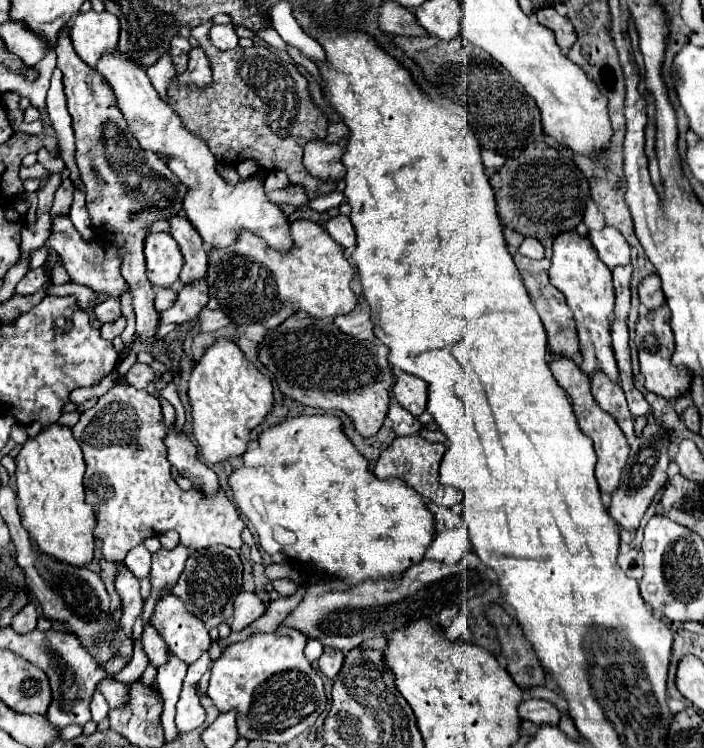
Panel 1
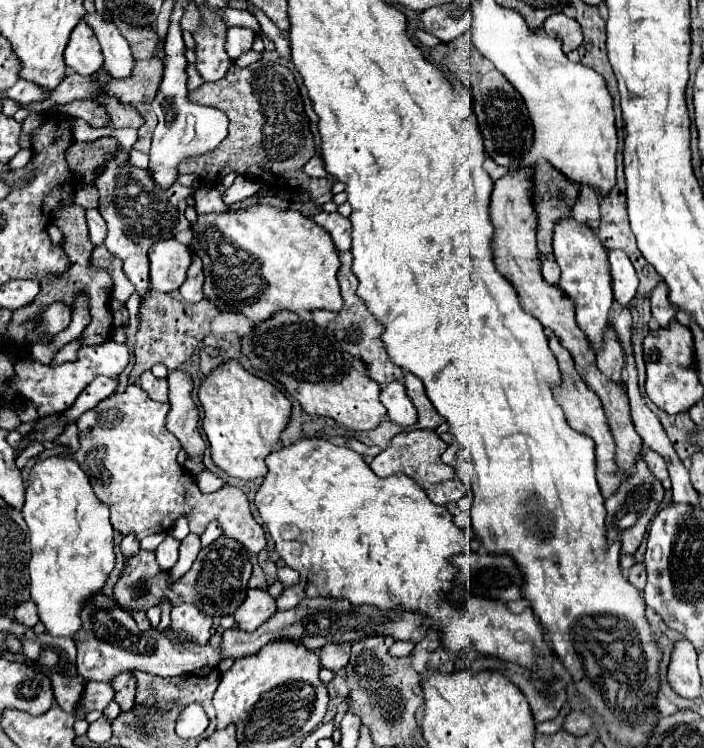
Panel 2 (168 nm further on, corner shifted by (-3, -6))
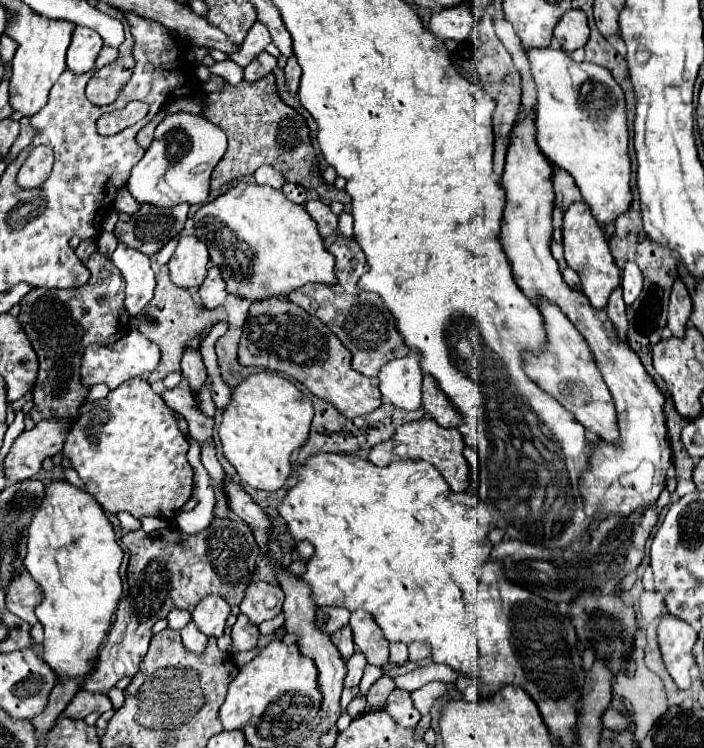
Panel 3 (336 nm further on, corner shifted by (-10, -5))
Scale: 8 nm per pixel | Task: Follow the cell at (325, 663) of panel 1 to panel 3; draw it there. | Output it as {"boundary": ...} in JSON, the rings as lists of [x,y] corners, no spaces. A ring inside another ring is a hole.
{"boundary":[[[350,627],[346,629],[338,629],[338,633],[332,635],[332,643],[336,645],[336,649],[342,653],[342,659],[348,661],[352,655],[354,655],[354,641],[352,641],[352,633],[350,633]]]}

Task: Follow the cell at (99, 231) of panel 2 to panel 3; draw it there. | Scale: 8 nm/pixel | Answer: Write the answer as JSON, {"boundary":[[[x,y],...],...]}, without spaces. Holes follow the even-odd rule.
{"boundary":[[[118,241],[118,247],[112,253],[112,263],[122,271],[126,279],[126,311],[136,317],[150,301],[156,285],[150,259]]]}

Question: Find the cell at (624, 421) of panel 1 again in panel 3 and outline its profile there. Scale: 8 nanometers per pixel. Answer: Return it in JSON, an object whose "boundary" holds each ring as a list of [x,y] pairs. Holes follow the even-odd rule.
{"boundary":[[[616,289],[610,295],[606,313],[608,313],[618,337],[626,339],[626,335],[628,335],[628,319],[626,319],[626,309],[624,309],[624,301],[622,301],[622,289]]]}

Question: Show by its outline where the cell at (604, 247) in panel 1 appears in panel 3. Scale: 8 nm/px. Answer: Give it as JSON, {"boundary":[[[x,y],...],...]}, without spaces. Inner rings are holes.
{"boundary":[[[626,261],[624,277],[622,277],[622,291],[626,305],[632,305],[642,291],[642,273],[634,261]]]}

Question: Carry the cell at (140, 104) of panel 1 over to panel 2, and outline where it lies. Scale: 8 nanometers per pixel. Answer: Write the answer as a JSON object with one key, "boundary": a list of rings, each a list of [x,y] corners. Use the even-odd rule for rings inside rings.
{"boundary":[[[85,14],[83,22],[91,26],[95,32],[101,52],[105,58],[103,68],[113,74],[113,78],[127,78],[135,66],[135,60],[131,56],[127,40],[119,34],[117,26],[111,20],[105,20],[101,14]]]}

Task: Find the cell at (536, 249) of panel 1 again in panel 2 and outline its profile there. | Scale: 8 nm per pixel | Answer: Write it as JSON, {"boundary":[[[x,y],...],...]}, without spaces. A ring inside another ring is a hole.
{"boundary":[[[541,256],[541,272],[543,272],[543,278],[549,284],[557,284],[559,278],[561,278],[561,270],[559,270],[557,262],[551,262],[551,260],[547,260],[543,256]]]}

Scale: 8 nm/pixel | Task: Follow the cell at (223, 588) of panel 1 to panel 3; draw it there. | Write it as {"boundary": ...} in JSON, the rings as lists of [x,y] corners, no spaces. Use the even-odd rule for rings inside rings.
{"boundary":[[[230,517],[230,519],[214,519],[212,525],[198,533],[198,535],[184,535],[178,529],[162,529],[162,531],[154,531],[154,533],[144,533],[144,531],[134,531],[134,533],[126,533],[122,539],[130,551],[130,565],[128,565],[128,585],[130,591],[126,597],[120,599],[118,603],[118,619],[112,625],[108,639],[104,641],[102,649],[100,649],[100,659],[98,659],[98,669],[96,669],[96,677],[92,675],[86,681],[86,689],[90,685],[114,685],[118,679],[122,677],[136,677],[140,671],[140,663],[148,651],[148,643],[152,637],[152,625],[160,619],[164,619],[168,615],[170,609],[178,607],[178,609],[186,609],[192,611],[194,605],[198,605],[198,601],[206,595],[220,595],[222,599],[226,599],[230,605],[240,605],[246,587],[252,581],[254,569],[256,569],[256,561],[258,561],[258,543],[252,537],[252,533],[248,533],[248,523],[240,521],[240,517]]]}

